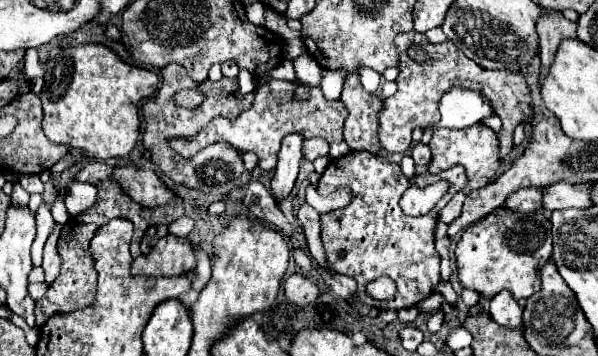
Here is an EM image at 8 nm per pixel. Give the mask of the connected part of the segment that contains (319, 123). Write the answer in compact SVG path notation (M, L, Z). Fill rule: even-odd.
M298 79L296 81L278 81L278 95L270 93L268 85L256 87L252 107L248 111L244 111L240 117L234 117L234 119L216 117L206 127L202 127L196 135L168 139L168 145L178 155L190 159L192 155L196 155L196 151L200 151L200 147L206 147L206 145L216 143L216 141L226 141L238 151L256 153L260 159L258 167L262 171L272 171L276 167L276 161L278 161L278 151L280 151L282 139L292 131L304 131L306 139L322 137L330 143L330 159L338 159L338 157L346 155L350 151L350 147L346 145L342 131L344 131L344 121L348 117L348 109L344 107L344 103L340 99L336 99L336 101L324 99L320 87L312 87L306 83L302 83L302 85L310 91L308 99L304 99L304 101L296 99L296 89L300 87Z

